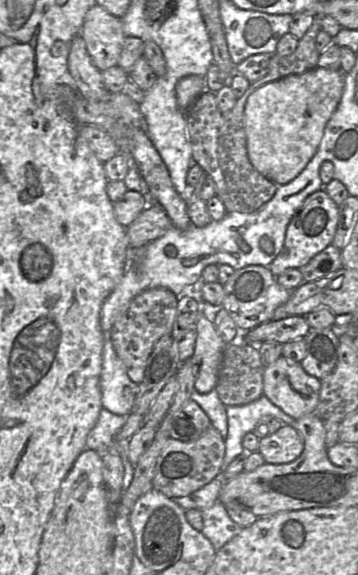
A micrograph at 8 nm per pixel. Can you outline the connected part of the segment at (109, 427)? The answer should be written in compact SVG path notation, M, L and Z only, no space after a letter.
M102 408L98 420L89 432L86 447L97 451L99 454L117 454L124 465L122 483L123 492L126 491L134 476L135 466L129 461L126 452L126 443L116 441L116 435L127 421L127 416L121 416Z

